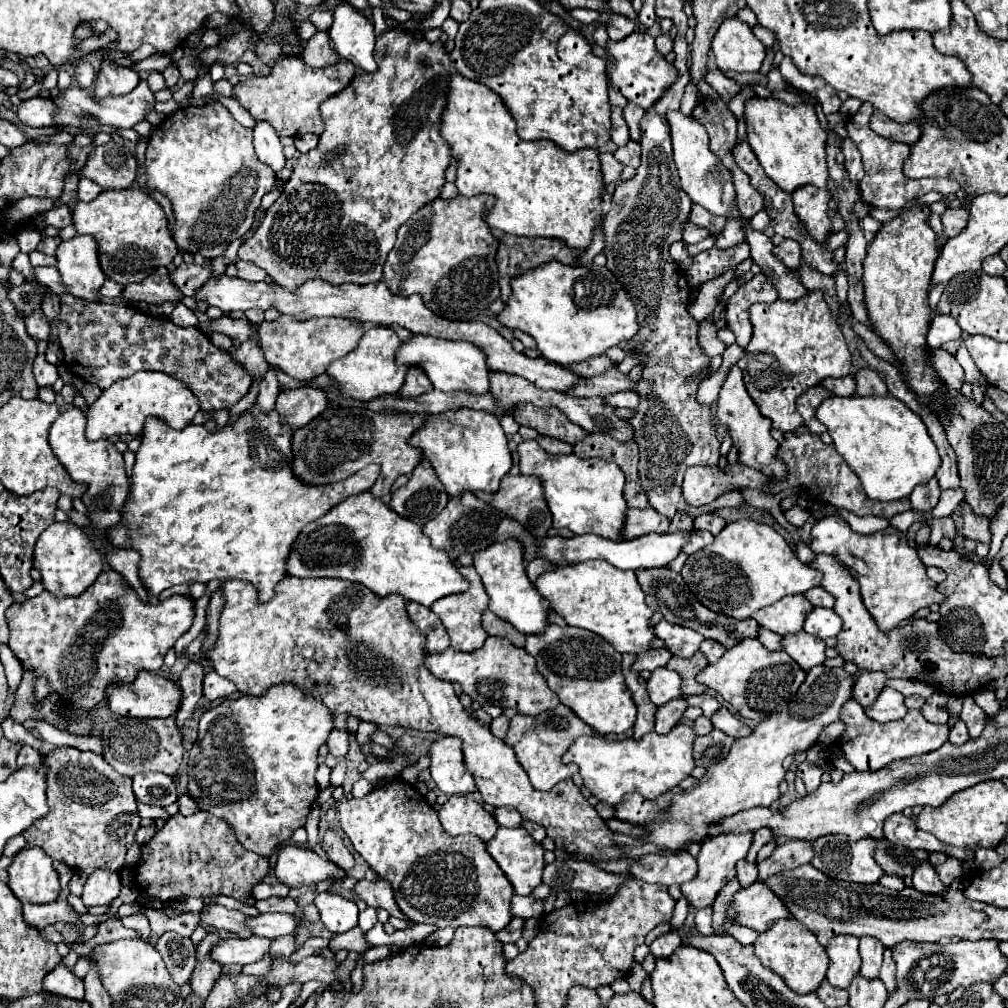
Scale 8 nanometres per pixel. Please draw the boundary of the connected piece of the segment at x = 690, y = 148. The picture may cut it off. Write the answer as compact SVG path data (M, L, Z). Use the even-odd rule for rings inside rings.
M666 112L666 120L670 126L670 136L672 136L672 158L678 168L680 184L684 192L690 196L694 204L704 206L712 214L726 216L726 212L734 206L736 200L736 190L732 184L730 174L718 164L718 158L712 154L708 146L708 134L702 128L700 122L696 122L692 116L686 116L682 112Z

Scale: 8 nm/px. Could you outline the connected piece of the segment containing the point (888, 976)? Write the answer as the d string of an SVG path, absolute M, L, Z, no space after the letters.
M886 948L886 952L884 952L884 964L882 964L882 970L880 970L880 980L886 984L886 988L888 988L890 994L892 994L894 988L896 988L894 972L896 972L896 966L894 966L892 956L890 956L890 950Z

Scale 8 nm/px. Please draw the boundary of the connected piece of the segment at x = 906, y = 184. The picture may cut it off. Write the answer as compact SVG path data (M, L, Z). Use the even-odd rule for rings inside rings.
M864 102L862 108L846 122L848 136L850 136L850 140L856 144L856 148L862 154L862 164L864 164L866 176L860 182L860 196L862 196L862 200L870 208L900 210L906 202L910 202L910 200L914 200L918 196L924 196L926 192L936 190L936 192L948 196L948 194L956 194L960 190L960 184L958 182L946 180L946 178L934 178L934 180L910 180L910 178L906 178L904 172L902 172L902 164L904 164L910 148L906 144L886 140L886 138L878 136L876 132L872 132L870 126L868 126L870 116L872 116L872 110L874 110L872 104Z

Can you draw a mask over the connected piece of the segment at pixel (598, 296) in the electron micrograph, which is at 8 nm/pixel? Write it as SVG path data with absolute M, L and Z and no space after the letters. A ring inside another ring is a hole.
M548 262L546 266L538 266L534 270L528 270L526 274L520 274L512 278L510 282L512 294L506 302L504 310L496 316L502 326L508 330L522 330L528 336L534 338L538 352L556 364L568 366L572 362L582 362L592 356L604 354L610 346L618 346L622 340L630 340L638 332L636 324L636 310L634 304L626 298L624 290L614 290L616 278L606 266L566 266L560 262Z

